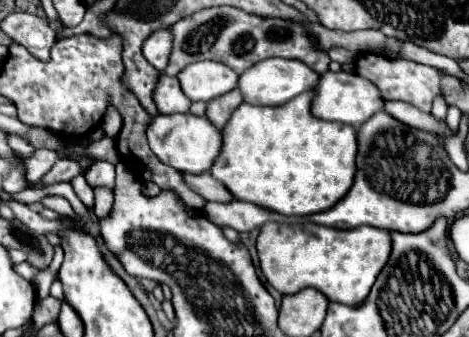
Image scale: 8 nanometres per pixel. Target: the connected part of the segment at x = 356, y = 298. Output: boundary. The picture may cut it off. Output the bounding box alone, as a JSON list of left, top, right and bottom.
[257,222,391,306]

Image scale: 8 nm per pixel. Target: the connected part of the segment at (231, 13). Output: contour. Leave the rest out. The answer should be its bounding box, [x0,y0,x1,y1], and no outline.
[163,6,329,76]

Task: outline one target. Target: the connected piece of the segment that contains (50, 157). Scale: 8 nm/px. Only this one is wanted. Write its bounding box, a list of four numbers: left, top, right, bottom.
[25,148,65,183]

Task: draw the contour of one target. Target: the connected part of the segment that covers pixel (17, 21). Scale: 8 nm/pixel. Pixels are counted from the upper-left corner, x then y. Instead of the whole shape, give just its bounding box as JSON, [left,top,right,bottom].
[1,12,55,60]

